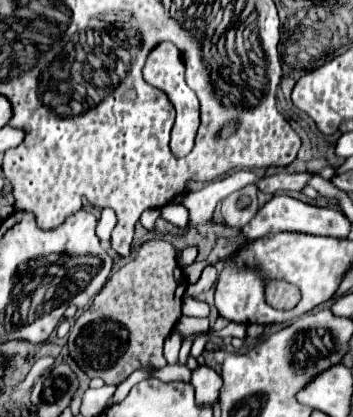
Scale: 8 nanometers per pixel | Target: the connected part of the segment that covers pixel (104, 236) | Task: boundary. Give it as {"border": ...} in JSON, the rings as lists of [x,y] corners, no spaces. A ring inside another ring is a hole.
{"border":[[[102,209],[102,217],[98,221],[98,227],[96,227],[96,235],[102,239],[102,241],[110,241],[110,233],[112,229],[116,227],[118,219],[116,219],[116,213],[112,209]]]}

